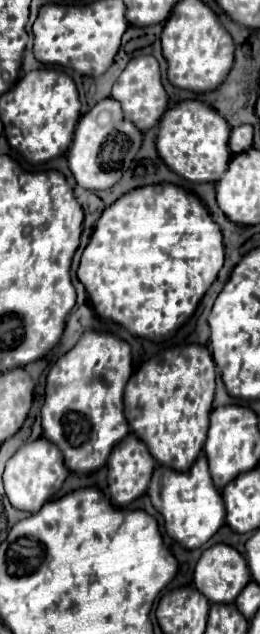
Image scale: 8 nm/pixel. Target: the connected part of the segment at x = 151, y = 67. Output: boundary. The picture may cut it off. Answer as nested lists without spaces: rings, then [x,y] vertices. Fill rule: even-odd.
[[[135,56],[125,70],[121,72],[121,76],[117,78],[117,82],[113,84],[113,92],[111,98],[119,100],[125,116],[141,130],[149,130],[153,126],[157,126],[157,122],[161,120],[163,112],[167,110],[167,94],[165,88],[161,84],[161,72],[159,72],[159,62],[153,56]]]

